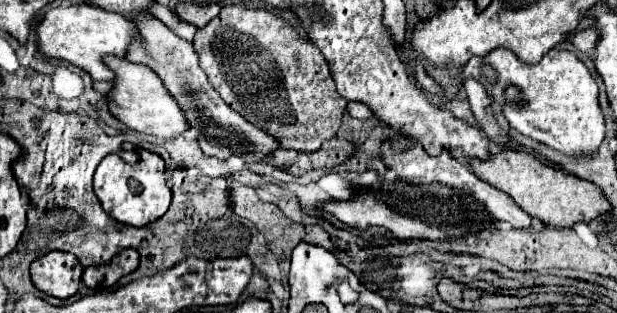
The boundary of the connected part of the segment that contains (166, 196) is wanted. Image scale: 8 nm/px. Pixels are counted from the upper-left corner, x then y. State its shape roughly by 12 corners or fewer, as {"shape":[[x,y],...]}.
{"shape":[[106,156],[94,174],[102,210],[144,228],[170,206],[164,160]]}

